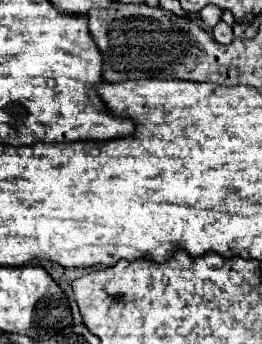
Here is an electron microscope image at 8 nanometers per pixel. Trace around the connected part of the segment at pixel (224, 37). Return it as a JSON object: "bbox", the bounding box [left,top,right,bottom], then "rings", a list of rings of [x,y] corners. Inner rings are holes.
{"bbox":[214,21,234,45],"rings":[[[220,21],[216,27],[214,27],[214,39],[218,41],[218,43],[222,43],[222,45],[228,45],[228,43],[232,43],[234,41],[234,33],[232,33],[232,27],[230,25],[226,25],[224,21]]]}

